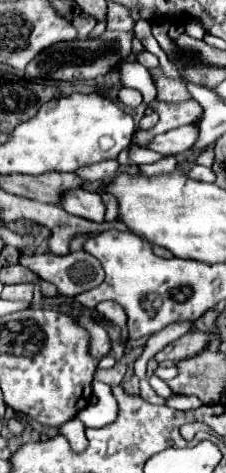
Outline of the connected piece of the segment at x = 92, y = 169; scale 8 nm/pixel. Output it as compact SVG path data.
M105 160L93 166L85 166L81 170L77 170L79 176L83 176L85 180L101 180L101 182L109 182L111 178L115 178L119 172L119 162L117 160Z

